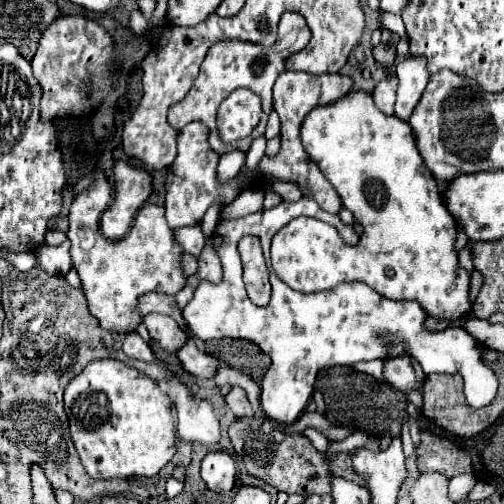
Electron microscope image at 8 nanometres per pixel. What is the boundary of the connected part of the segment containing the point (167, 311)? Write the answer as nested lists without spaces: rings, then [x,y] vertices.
[[[145,293],[139,297],[139,303],[137,303],[137,311],[141,317],[149,315],[149,313],[161,313],[161,315],[169,315],[171,319],[175,319],[183,329],[185,329],[185,321],[181,319],[181,309],[179,305],[175,303],[175,299],[171,295],[165,295],[165,293]]]

